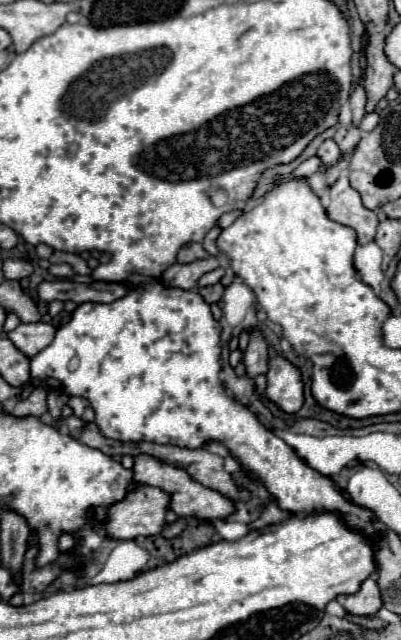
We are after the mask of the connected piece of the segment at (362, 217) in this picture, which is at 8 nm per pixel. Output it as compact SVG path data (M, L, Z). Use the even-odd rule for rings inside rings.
M348 176L336 180L336 184L330 188L330 202L326 206L326 214L330 220L354 228L358 234L358 244L368 244L370 240L374 240L378 216L374 210L368 210L362 204L358 192L350 188Z

